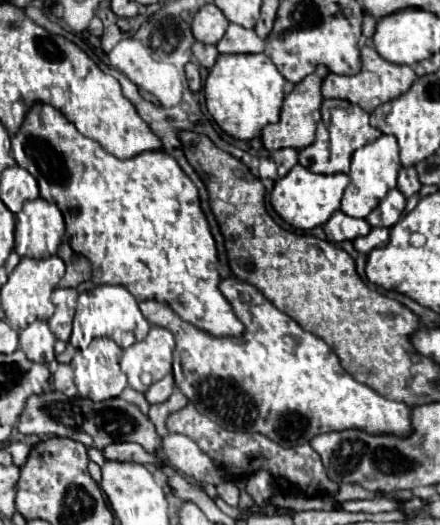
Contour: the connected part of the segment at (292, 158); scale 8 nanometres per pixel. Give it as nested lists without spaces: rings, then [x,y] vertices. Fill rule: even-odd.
[[[279,149],[279,151],[271,153],[271,157],[277,161],[279,177],[285,177],[291,171],[291,167],[297,165],[297,151],[295,149]]]

